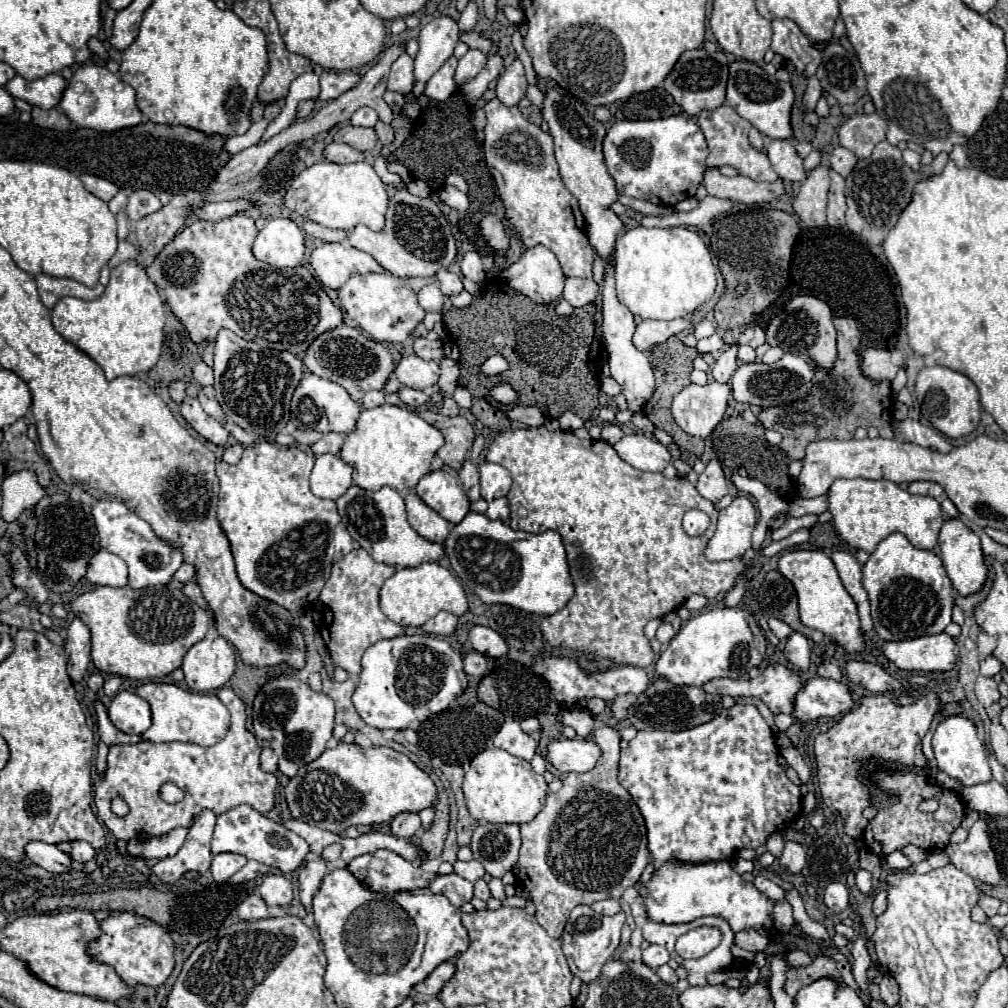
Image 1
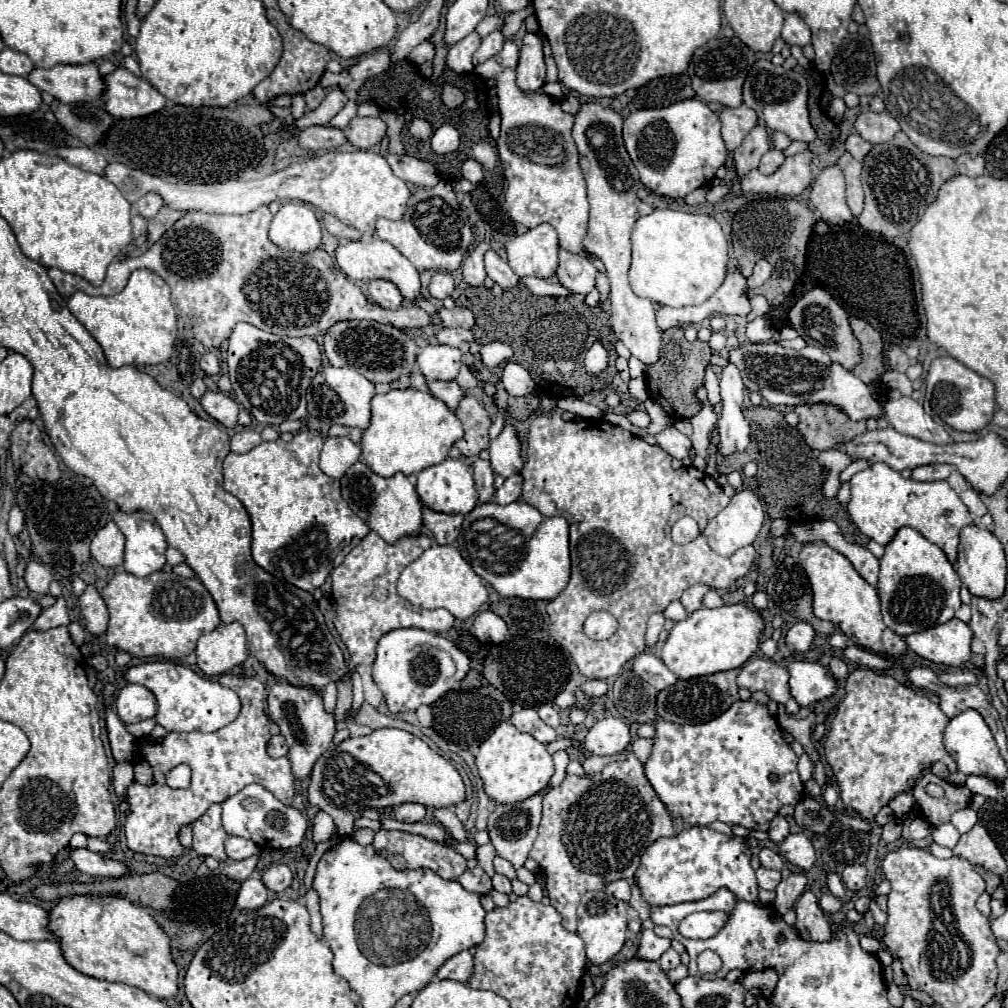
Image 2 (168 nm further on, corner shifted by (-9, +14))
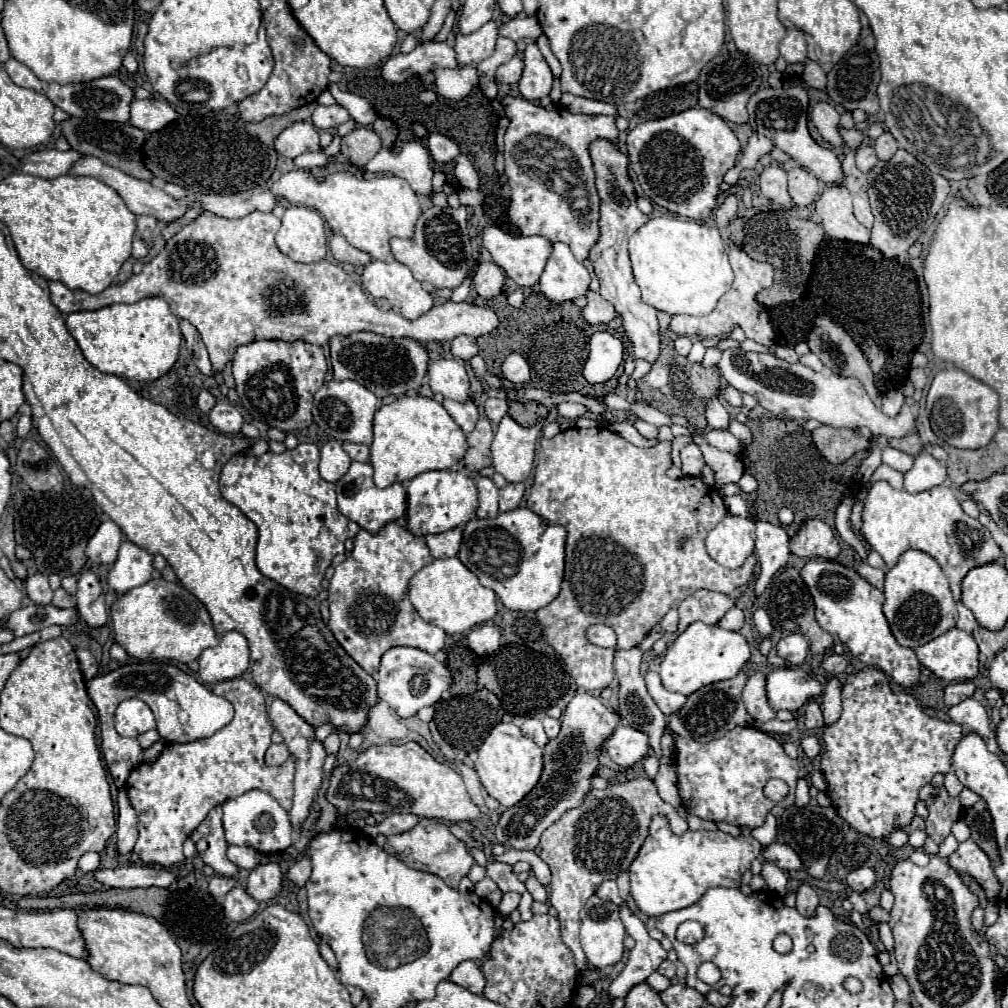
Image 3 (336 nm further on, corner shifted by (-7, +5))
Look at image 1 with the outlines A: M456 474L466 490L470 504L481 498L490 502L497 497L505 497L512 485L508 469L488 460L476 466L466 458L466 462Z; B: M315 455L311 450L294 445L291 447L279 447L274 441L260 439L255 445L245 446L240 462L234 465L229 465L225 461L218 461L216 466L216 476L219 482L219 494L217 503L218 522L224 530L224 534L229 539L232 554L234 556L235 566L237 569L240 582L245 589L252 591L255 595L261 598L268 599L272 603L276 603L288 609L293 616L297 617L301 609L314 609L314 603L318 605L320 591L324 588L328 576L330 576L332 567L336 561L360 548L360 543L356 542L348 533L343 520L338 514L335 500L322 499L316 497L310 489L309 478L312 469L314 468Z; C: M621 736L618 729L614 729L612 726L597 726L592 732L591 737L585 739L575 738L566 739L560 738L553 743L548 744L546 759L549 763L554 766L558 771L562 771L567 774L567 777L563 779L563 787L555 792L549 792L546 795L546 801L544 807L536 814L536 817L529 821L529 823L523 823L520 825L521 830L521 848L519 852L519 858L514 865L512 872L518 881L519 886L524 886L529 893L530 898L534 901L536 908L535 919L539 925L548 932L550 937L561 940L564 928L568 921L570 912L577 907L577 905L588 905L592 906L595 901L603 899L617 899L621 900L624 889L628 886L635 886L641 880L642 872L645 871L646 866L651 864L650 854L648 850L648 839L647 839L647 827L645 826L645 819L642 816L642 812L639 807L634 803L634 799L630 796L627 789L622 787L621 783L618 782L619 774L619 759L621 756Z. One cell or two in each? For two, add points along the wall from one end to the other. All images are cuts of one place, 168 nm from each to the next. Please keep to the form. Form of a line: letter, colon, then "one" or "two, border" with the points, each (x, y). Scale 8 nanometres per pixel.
A: two, border (479, 466), (478, 480), (481, 497)
B: one
C: two, border (591, 736), (591, 739), (600, 749), (597, 762), (590, 770), (566, 773)

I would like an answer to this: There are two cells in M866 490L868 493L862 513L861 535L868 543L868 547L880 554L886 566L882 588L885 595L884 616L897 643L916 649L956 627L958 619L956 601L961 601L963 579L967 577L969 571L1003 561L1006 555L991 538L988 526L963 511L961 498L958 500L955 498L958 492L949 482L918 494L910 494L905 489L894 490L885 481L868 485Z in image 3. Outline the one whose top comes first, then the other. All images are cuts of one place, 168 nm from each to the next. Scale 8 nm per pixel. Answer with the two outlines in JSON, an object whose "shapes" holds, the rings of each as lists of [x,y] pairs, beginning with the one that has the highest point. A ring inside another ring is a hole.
{"shapes":[[[[885,481],[868,485],[866,490],[861,535],[868,547],[883,558],[886,571],[897,564],[906,550],[920,550],[939,564],[949,579],[953,599],[961,601],[963,579],[969,571],[1003,561],[1006,556],[991,538],[988,526],[963,511],[961,498],[955,498],[958,492],[949,482],[918,494],[910,494],[905,489],[894,490]]],[[[906,550],[905,553],[898,558],[897,564],[893,568],[886,571],[884,587],[882,588],[885,595],[885,603],[883,605],[883,612],[891,632],[895,635],[897,643],[901,646],[914,648],[927,644],[930,640],[938,638],[941,634],[945,634],[956,627],[958,613],[956,610],[956,601],[950,589],[950,582],[941,570],[939,564],[931,558],[929,554],[921,552],[920,550]]]]}

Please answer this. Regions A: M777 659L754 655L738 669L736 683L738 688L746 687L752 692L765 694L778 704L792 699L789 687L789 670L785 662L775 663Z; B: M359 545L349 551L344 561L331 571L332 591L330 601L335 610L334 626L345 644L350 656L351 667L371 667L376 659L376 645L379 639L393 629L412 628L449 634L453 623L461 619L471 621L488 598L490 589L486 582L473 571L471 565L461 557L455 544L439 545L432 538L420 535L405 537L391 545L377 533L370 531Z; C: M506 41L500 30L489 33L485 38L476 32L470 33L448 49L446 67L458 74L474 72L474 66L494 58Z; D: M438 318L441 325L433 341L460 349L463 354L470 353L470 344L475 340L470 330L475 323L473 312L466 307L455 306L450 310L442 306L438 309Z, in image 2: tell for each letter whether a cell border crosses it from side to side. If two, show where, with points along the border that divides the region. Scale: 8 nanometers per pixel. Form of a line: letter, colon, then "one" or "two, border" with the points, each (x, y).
A: one
B: two, border (435, 543), (400, 571), (395, 590), (400, 596), (418, 606), (446, 608), (457, 622)
C: two, border (482, 38), (471, 55), (473, 66)
D: two, border (440, 326), (460, 326), (469, 329)

